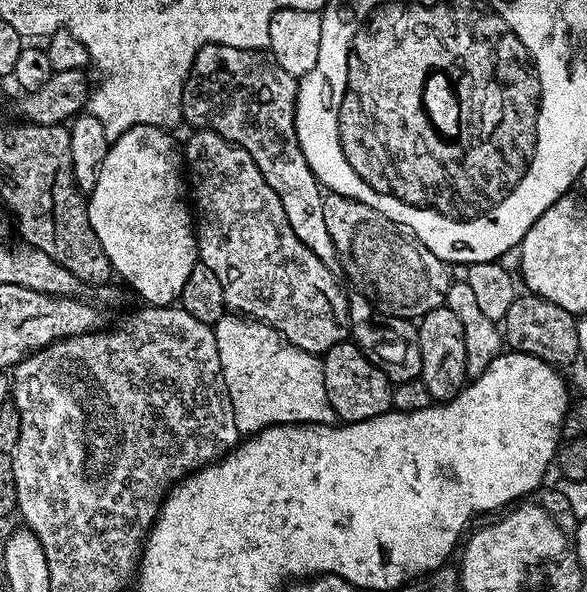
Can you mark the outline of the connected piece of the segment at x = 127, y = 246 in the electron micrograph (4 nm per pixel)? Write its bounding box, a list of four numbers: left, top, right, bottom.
[87,125,199,307]

